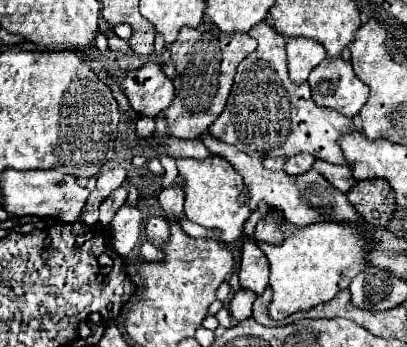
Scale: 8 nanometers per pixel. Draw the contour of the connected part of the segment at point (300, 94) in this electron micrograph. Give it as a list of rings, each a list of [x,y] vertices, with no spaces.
[[[259,22],[253,26],[249,36],[255,38],[259,46],[237,66],[227,106],[209,126],[209,132],[253,156],[269,154],[289,158],[299,152],[309,152],[315,158],[333,164],[345,164],[337,136],[355,130],[353,120],[337,114],[337,110],[317,106],[311,98],[311,88],[307,82],[293,84],[289,80],[285,60],[287,38],[281,36],[269,22]]]

